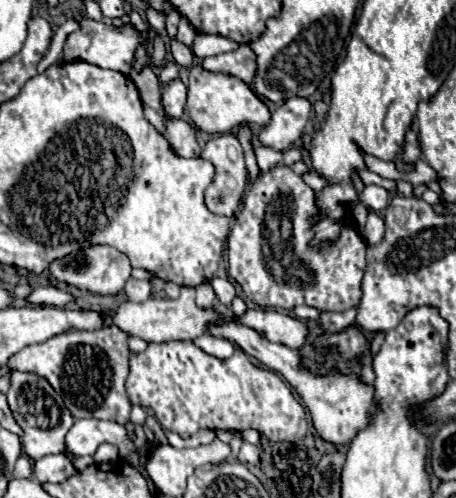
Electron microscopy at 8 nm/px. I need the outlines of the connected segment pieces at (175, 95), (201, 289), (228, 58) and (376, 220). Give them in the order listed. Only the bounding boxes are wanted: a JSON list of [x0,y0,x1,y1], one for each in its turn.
[[162,78,186,118],[196,284,216,302],[202,44,256,84],[364,212,384,244]]

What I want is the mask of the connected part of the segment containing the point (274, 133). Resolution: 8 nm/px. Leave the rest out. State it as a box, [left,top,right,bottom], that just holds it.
[258,96,310,152]

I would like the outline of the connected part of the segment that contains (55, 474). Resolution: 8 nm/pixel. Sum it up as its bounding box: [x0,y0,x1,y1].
[34,454,76,482]

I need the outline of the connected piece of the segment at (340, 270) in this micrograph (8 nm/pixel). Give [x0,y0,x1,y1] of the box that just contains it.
[228,164,368,312]

